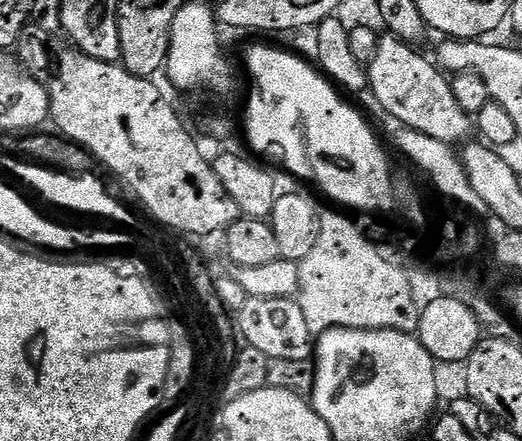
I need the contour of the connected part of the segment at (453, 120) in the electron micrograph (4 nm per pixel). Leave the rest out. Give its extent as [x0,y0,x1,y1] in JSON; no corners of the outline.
[366,35,474,146]

